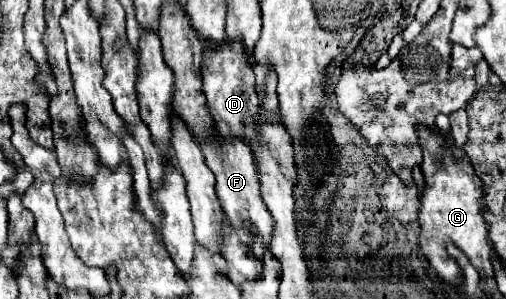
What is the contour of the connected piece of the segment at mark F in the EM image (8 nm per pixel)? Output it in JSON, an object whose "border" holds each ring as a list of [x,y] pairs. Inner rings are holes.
{"border":[[[214,138],[212,142],[206,142],[202,146],[202,152],[206,156],[206,164],[216,176],[216,194],[220,198],[222,210],[228,218],[228,222],[234,228],[246,228],[250,230],[254,242],[252,242],[252,254],[262,256],[262,252],[268,252],[272,234],[274,234],[274,218],[270,210],[266,208],[264,200],[260,198],[260,182],[258,182],[258,172],[254,166],[254,156],[250,148],[240,142],[240,140],[224,140],[224,138]]]}

